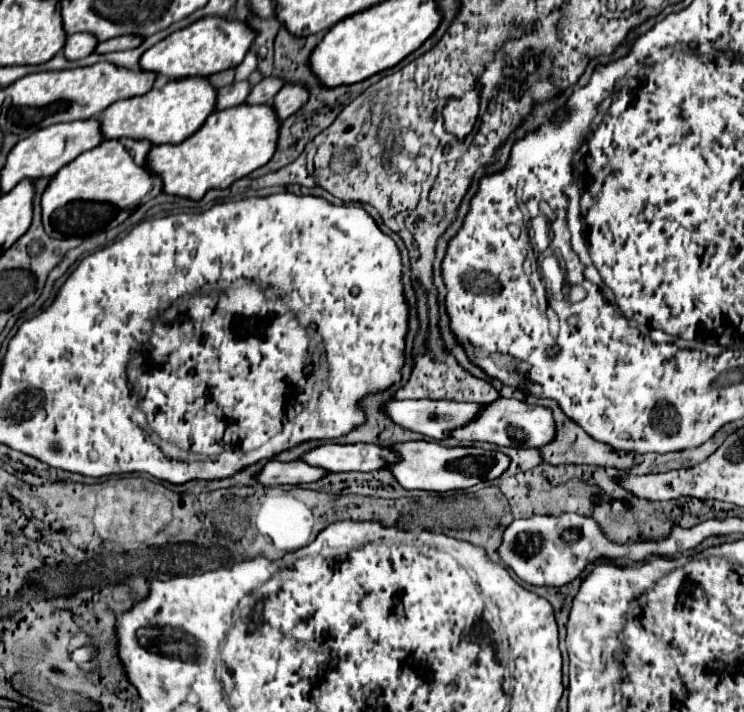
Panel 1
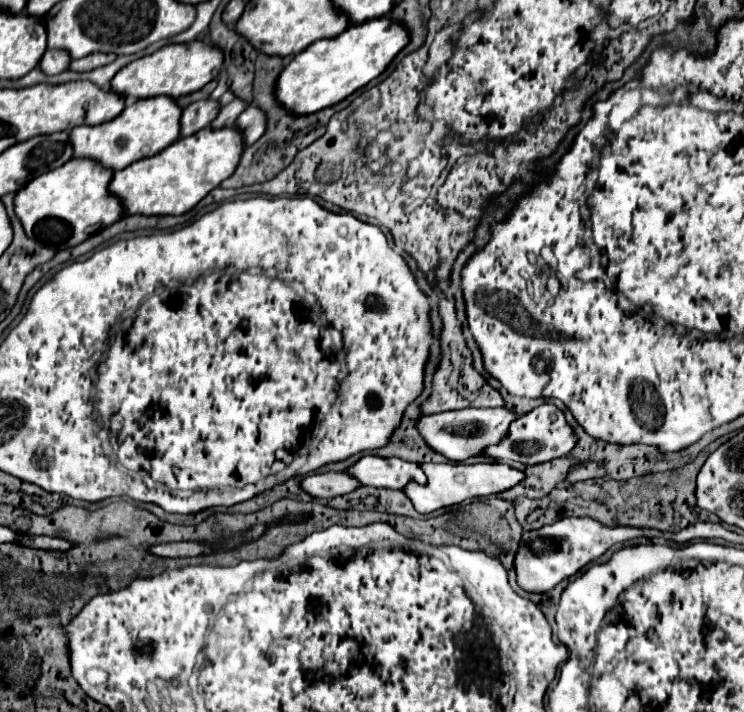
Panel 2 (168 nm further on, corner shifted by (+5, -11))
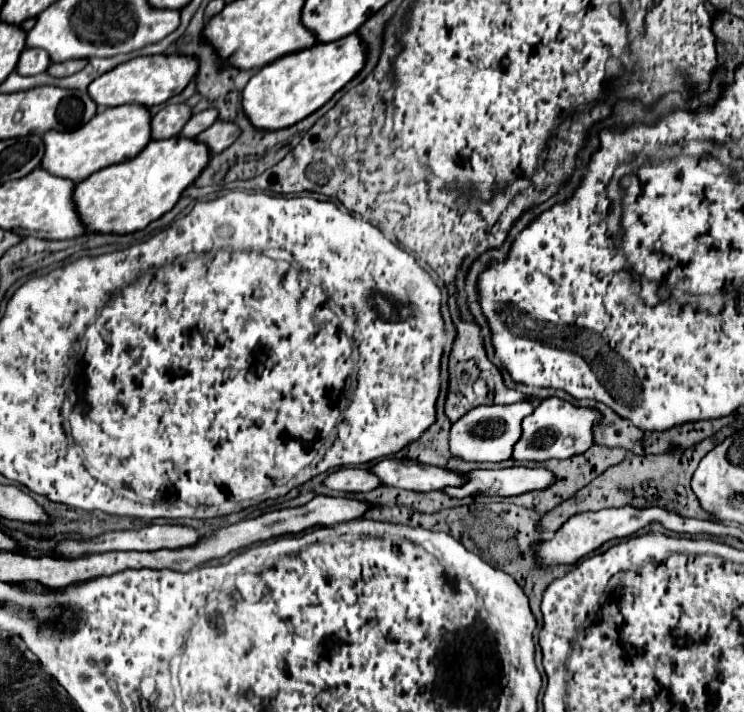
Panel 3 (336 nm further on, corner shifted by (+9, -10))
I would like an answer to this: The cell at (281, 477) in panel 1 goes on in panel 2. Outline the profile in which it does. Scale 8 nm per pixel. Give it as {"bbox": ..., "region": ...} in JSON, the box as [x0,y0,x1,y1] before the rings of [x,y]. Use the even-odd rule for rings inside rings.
{"bbox":[300,472,358,498],"region":[[[326,472],[326,474],[312,474],[302,478],[300,488],[316,498],[334,498],[338,494],[348,494],[356,490],[358,482],[346,472]]]}

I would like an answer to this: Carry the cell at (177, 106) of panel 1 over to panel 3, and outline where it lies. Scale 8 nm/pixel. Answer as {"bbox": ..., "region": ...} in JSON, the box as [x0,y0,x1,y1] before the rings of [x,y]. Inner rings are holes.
{"bbox":[40,105,150,181],"region":[[[120,105],[100,109],[92,117],[92,121],[88,121],[84,127],[66,133],[48,131],[44,133],[42,139],[44,139],[44,159],[40,161],[40,169],[56,177],[82,181],[108,165],[136,157],[150,141],[150,113],[142,105]]]}

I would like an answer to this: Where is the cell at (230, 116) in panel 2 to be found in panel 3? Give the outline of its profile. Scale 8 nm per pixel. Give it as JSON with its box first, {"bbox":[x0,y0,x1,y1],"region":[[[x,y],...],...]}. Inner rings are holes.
{"bbox":[178,107,218,139],"region":[[[212,107],[206,109],[206,111],[202,111],[202,113],[196,113],[196,115],[192,115],[192,117],[188,119],[188,123],[182,127],[182,131],[180,131],[178,137],[192,139],[192,137],[196,137],[198,133],[202,133],[204,129],[208,129],[216,119],[218,119],[218,111],[212,109]]]}

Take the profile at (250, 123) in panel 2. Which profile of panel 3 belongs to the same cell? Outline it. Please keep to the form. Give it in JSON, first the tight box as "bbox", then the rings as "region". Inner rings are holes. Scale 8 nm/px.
{"bbox":[196,121,238,155],"region":[[[216,121],[212,127],[208,127],[206,131],[202,131],[196,141],[202,141],[210,151],[212,155],[214,153],[220,153],[224,151],[230,143],[236,141],[238,137],[238,127],[234,123],[224,123],[224,121]]]}

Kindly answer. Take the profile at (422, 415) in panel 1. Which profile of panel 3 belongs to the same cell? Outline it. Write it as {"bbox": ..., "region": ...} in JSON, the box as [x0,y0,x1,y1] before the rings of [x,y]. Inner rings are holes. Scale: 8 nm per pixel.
{"bbox":[450,401,534,463],"region":[[[530,401],[512,403],[512,405],[480,405],[468,411],[460,421],[450,429],[450,451],[464,461],[492,461],[500,463],[512,457],[514,443],[520,439],[520,423],[534,411]]]}

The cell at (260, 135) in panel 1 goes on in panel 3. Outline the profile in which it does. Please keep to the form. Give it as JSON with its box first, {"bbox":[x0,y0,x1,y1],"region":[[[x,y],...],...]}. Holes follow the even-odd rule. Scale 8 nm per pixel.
{"bbox":[72,137,210,235],"region":[[[172,137],[150,141],[148,147],[134,159],[116,163],[104,171],[96,171],[96,175],[76,183],[72,191],[76,211],[82,219],[80,223],[86,225],[84,233],[124,235],[144,229],[148,223],[156,221],[176,205],[180,191],[194,183],[200,171],[208,165],[208,159],[210,151],[204,147],[204,143]]]}

